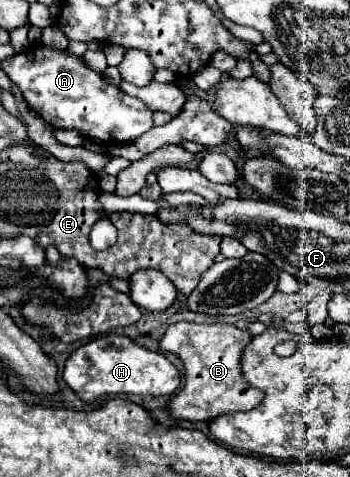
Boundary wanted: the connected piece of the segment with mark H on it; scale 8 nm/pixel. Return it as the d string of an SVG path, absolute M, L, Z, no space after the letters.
M125 335L97 337L71 353L65 363L63 381L85 401L115 397L119 393L133 395L169 395L179 387L179 371L165 359L163 353L153 353Z

